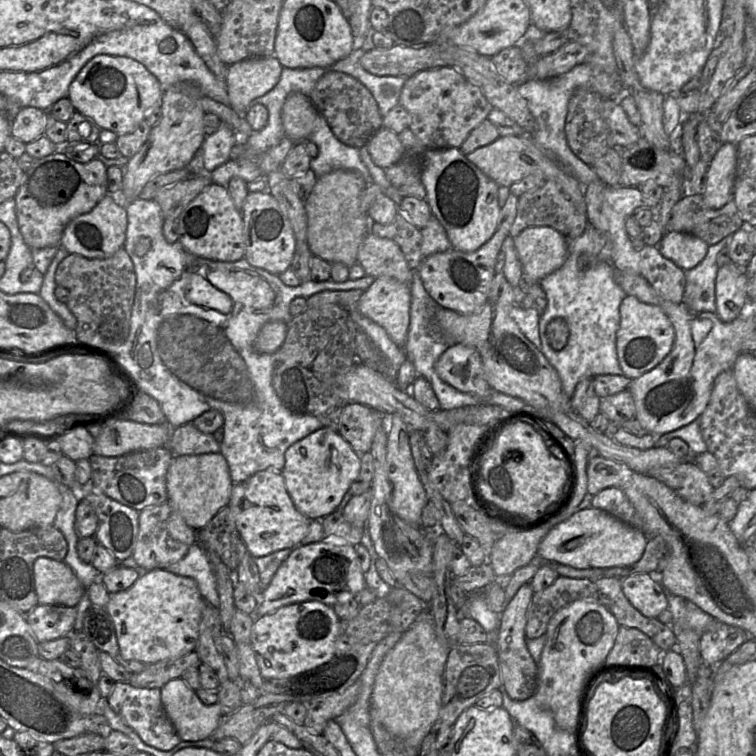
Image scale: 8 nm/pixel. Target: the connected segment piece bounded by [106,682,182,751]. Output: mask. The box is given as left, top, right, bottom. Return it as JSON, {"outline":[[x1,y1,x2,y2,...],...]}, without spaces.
{"outline":[[115,682,106,700,109,707,145,744,161,751,168,751,182,741,164,710,159,688,137,688,126,682]]}

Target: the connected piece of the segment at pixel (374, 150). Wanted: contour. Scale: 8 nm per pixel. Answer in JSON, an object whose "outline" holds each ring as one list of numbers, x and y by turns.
{"outline":[[385,127,379,129,365,146,373,162,383,169,396,164,404,154,404,147,397,134]]}

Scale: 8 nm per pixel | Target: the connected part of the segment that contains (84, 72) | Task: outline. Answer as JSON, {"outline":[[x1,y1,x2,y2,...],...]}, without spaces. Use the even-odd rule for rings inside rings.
{"outline":[[100,54,79,71,69,86,67,98,77,112,92,118,100,129,110,130,119,136,133,132,150,110,159,108,163,91,157,78,141,63,128,57]]}

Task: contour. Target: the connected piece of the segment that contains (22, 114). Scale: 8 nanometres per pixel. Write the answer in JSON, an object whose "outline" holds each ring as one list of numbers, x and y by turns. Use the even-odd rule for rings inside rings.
{"outline":[[31,106,22,107,10,123,10,135,29,143,44,135,47,114]]}

